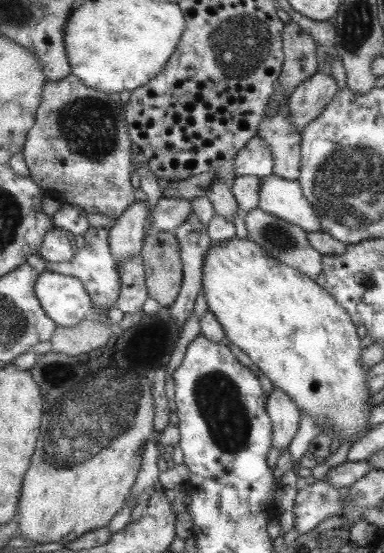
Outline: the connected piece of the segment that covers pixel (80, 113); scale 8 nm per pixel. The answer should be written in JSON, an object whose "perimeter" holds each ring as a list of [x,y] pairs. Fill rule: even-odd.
{"perimeter":[[[72,74],[64,76],[62,79],[56,81],[45,82],[41,95],[41,102],[34,110],[34,116],[37,119],[34,122],[34,126],[30,129],[29,134],[26,136],[24,146],[20,152],[25,166],[27,167],[28,176],[31,180],[38,183],[39,188],[43,188],[49,196],[59,200],[61,203],[77,206],[81,210],[84,210],[88,215],[100,214],[107,216],[107,218],[114,221],[119,215],[121,215],[121,212],[125,211],[126,208],[133,203],[133,198],[135,198],[135,196],[133,196],[133,186],[129,184],[129,174],[131,174],[131,170],[129,170],[131,148],[129,148],[129,146],[131,146],[131,142],[129,142],[129,138],[127,138],[127,132],[125,132],[124,118],[119,116],[120,106],[117,106],[117,103],[115,102],[111,102],[108,94],[101,92],[99,89],[89,88],[87,85],[84,85],[78,77],[73,76]]]}

